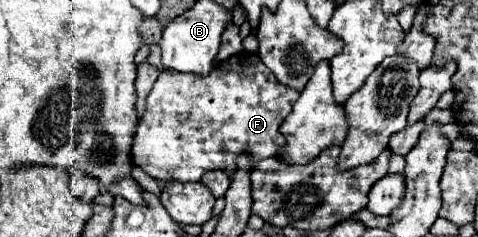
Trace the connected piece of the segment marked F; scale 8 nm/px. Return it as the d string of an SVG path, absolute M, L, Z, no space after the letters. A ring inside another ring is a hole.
M251 52L231 56L229 60L217 64L205 78L193 78L193 74L169 74L161 70L145 100L145 114L135 130L131 152L133 164L155 180L197 182L209 170L225 170L225 174L233 176L239 154L249 154L255 166L259 160L275 156L277 150L281 150L285 136L279 132L279 126L291 112L297 98L297 90L289 90L289 86L277 82L271 70L257 58L257 54Z

